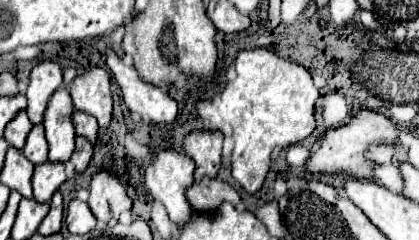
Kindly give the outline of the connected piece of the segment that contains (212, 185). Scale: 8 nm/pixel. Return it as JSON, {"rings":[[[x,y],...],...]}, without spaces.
{"rings":[[[202,178],[202,182],[194,182],[190,190],[186,190],[186,196],[196,212],[214,212],[222,202],[230,202],[236,208],[242,204],[238,192],[218,178]]]}

